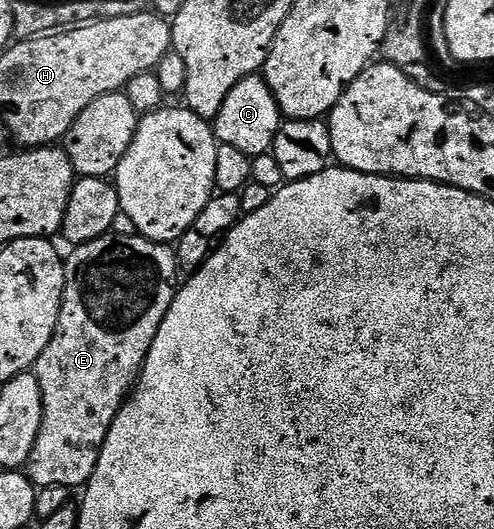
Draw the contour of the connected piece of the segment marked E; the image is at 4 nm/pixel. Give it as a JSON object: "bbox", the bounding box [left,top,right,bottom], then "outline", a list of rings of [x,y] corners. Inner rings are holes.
{"bbox":[27,233,179,488],"outline":[[[115,233],[104,234],[101,238],[96,238],[90,242],[83,242],[72,247],[73,255],[64,259],[65,264],[65,295],[61,301],[61,311],[55,332],[43,348],[35,367],[35,373],[41,385],[41,395],[43,396],[43,420],[39,428],[39,436],[35,440],[35,448],[31,450],[31,456],[27,463],[27,475],[38,488],[50,486],[51,484],[63,484],[70,488],[84,487],[91,480],[95,468],[99,464],[99,456],[103,452],[103,444],[107,440],[107,432],[111,432],[111,424],[115,416],[121,411],[121,407],[127,401],[127,395],[136,387],[138,378],[141,377],[141,370],[147,360],[147,352],[151,352],[151,344],[159,332],[159,324],[167,316],[171,304],[175,300],[179,289],[177,282],[177,272],[179,265],[177,255],[172,245],[163,242],[153,242],[149,238],[143,238],[140,234],[133,236],[117,235]]]}

